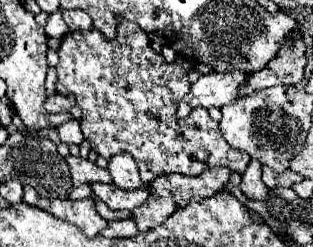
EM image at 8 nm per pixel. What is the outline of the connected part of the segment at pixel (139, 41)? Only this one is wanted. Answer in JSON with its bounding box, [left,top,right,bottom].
[57,19,249,183]

